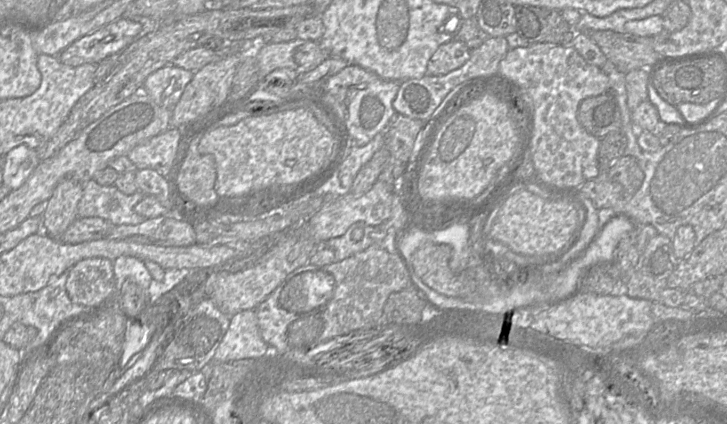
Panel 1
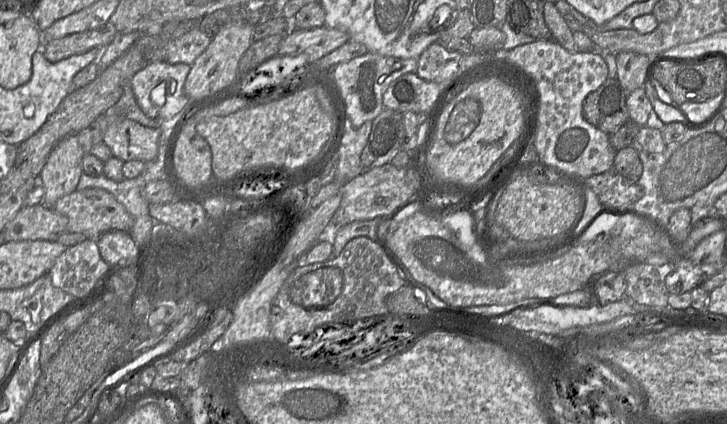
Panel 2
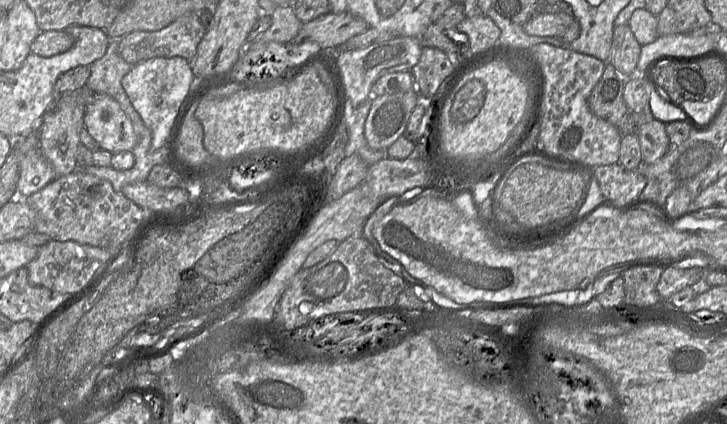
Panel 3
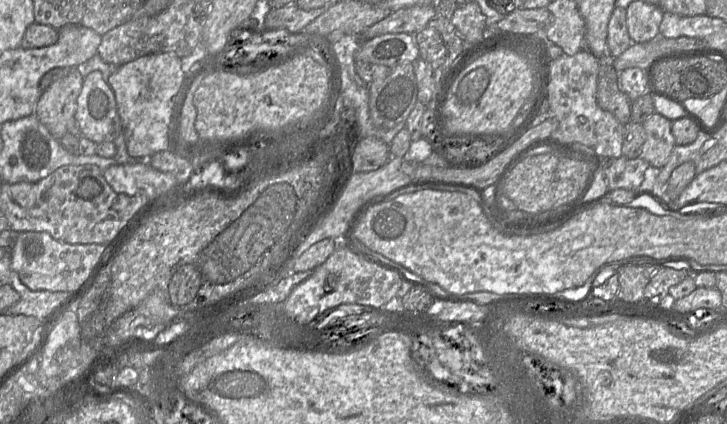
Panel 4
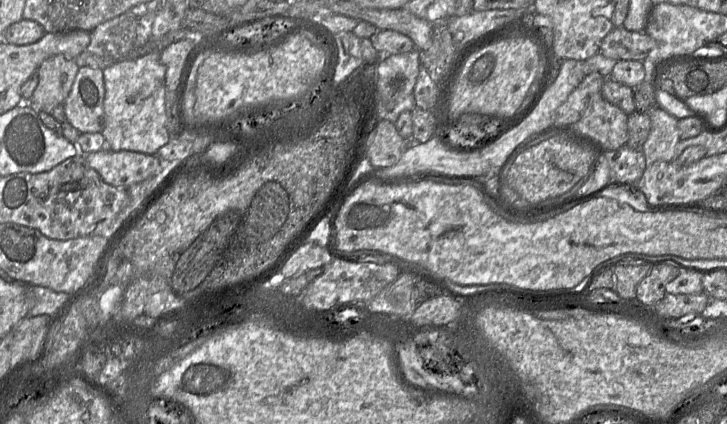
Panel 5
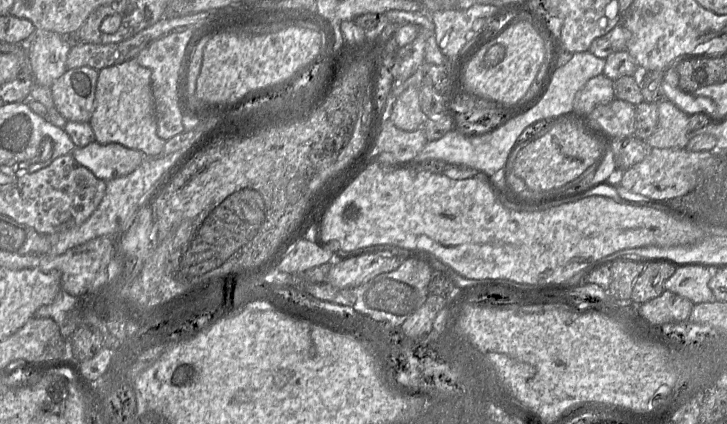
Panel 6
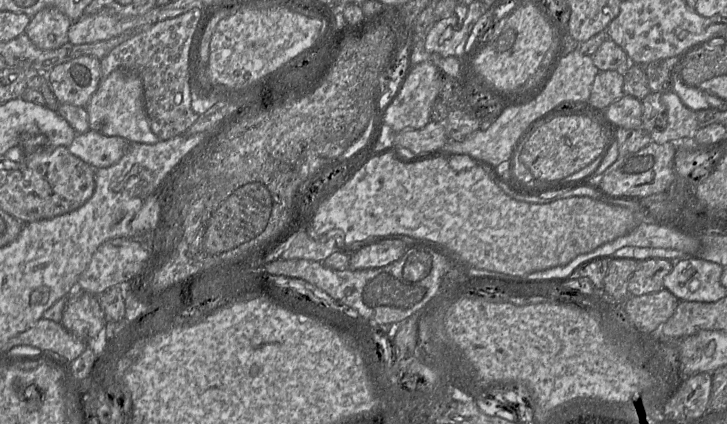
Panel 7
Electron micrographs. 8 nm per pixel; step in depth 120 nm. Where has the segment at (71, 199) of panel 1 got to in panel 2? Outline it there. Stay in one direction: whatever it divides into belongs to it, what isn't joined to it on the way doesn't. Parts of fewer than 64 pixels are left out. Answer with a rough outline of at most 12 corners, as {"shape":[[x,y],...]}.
{"shape":[[77,134],[54,147],[39,175],[45,206],[77,189],[84,173]]}

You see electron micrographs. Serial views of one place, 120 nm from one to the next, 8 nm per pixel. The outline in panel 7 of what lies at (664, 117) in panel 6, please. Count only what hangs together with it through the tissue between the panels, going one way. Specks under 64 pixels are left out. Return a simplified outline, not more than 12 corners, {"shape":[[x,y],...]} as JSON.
{"shape":[[672,90],[661,93],[666,126],[656,123],[653,142],[694,146],[696,111]]}

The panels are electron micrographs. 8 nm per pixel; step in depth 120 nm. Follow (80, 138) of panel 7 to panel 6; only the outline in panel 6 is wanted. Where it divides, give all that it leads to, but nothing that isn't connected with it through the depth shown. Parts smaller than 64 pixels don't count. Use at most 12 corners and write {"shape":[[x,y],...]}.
{"shape":[[96,140],[70,154],[103,181],[130,174],[141,151]]}

